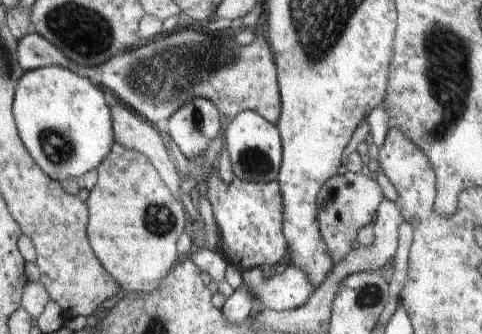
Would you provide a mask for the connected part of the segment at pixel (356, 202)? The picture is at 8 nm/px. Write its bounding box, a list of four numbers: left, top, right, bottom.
[316,171,384,267]

